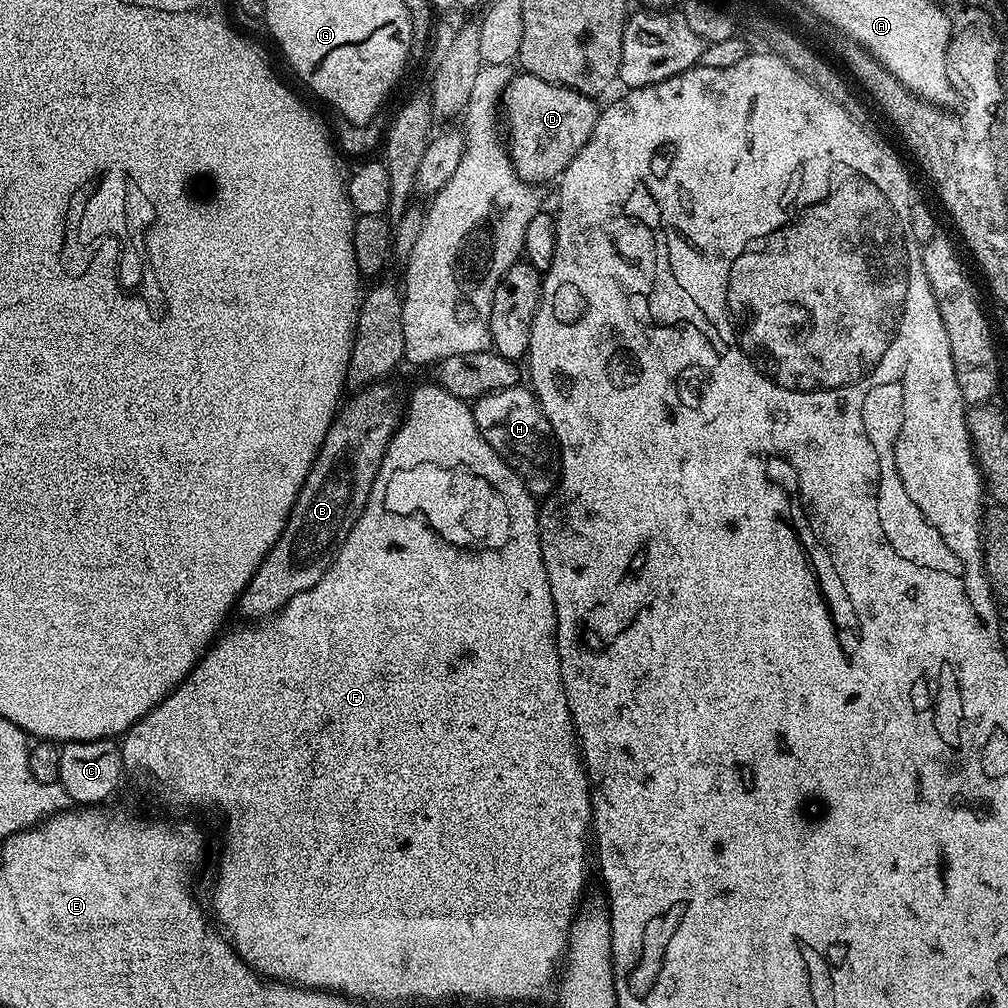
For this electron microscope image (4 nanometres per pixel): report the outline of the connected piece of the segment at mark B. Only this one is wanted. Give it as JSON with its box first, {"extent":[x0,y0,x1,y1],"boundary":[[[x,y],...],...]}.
{"extent":[238,382,402,622],"boundary":[[[377,382],[369,384],[367,388],[357,391],[352,401],[345,403],[337,411],[330,430],[320,447],[320,453],[312,463],[310,474],[298,494],[298,498],[292,507],[292,513],[288,516],[286,526],[278,538],[278,542],[266,554],[262,566],[254,574],[254,578],[246,586],[238,601],[238,612],[245,616],[245,621],[259,622],[274,615],[294,594],[302,594],[302,590],[310,590],[326,574],[332,560],[344,544],[344,537],[354,526],[356,519],[362,514],[362,510],[368,501],[370,490],[376,481],[376,475],[380,469],[380,463],[388,449],[388,443],[392,441],[392,435],[402,423],[402,404],[392,397],[392,392],[387,388],[387,383]]]}

